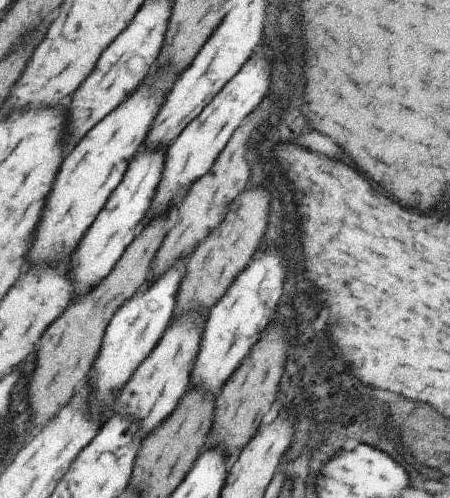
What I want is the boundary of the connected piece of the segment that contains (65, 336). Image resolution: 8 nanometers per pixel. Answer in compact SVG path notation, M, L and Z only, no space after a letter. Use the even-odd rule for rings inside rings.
M157 216L157 219L149 221L149 225L143 230L141 235L127 248L122 255L122 259L114 267L107 279L104 279L98 287L93 288L93 293L77 298L75 305L71 305L65 313L65 317L59 318L44 333L37 353L37 365L35 365L35 375L29 385L29 395L31 395L31 411L33 411L33 423L35 429L40 431L51 419L77 393L77 383L85 381L89 371L94 370L94 364L98 359L101 345L105 340L105 329L110 327L110 321L114 315L141 289L147 285L151 277L151 269L155 263L159 248L162 247L163 239L167 235L165 231L165 219ZM81 299L81 303L79 303ZM75 333L77 333L77 345L75 345Z

